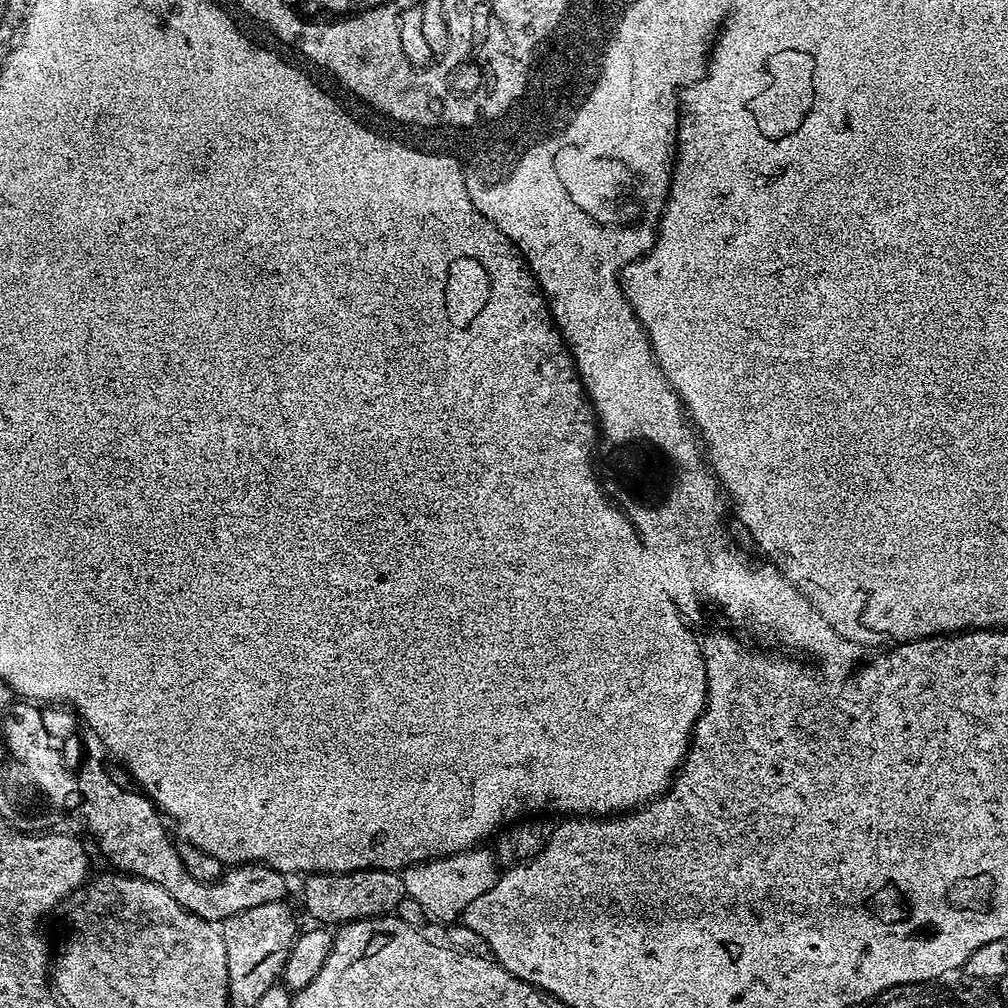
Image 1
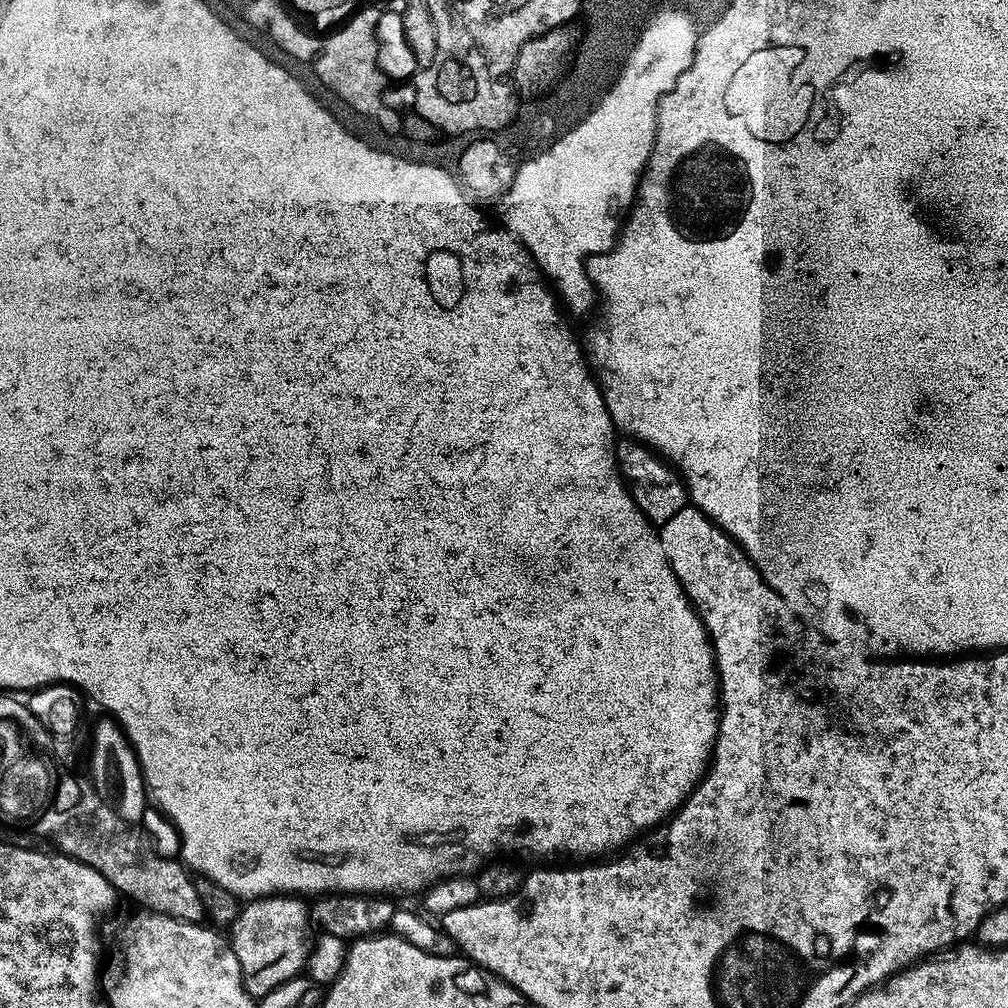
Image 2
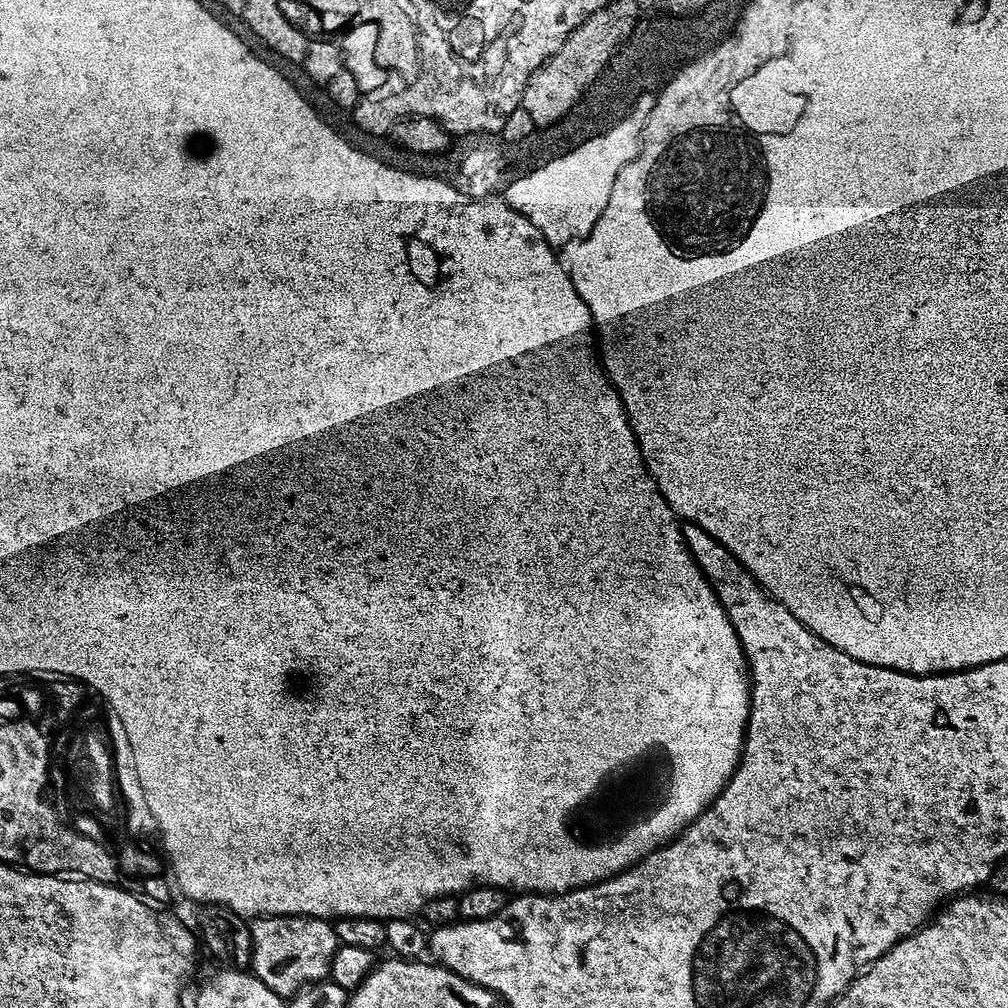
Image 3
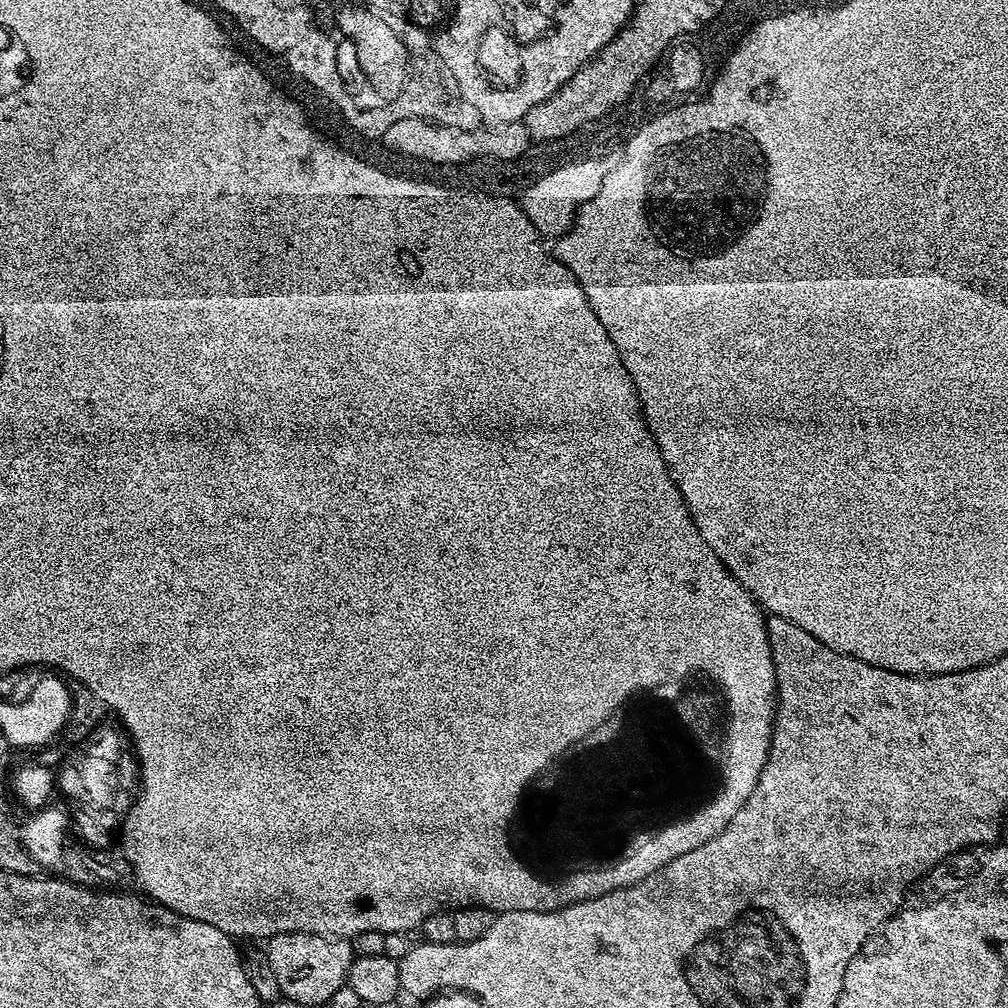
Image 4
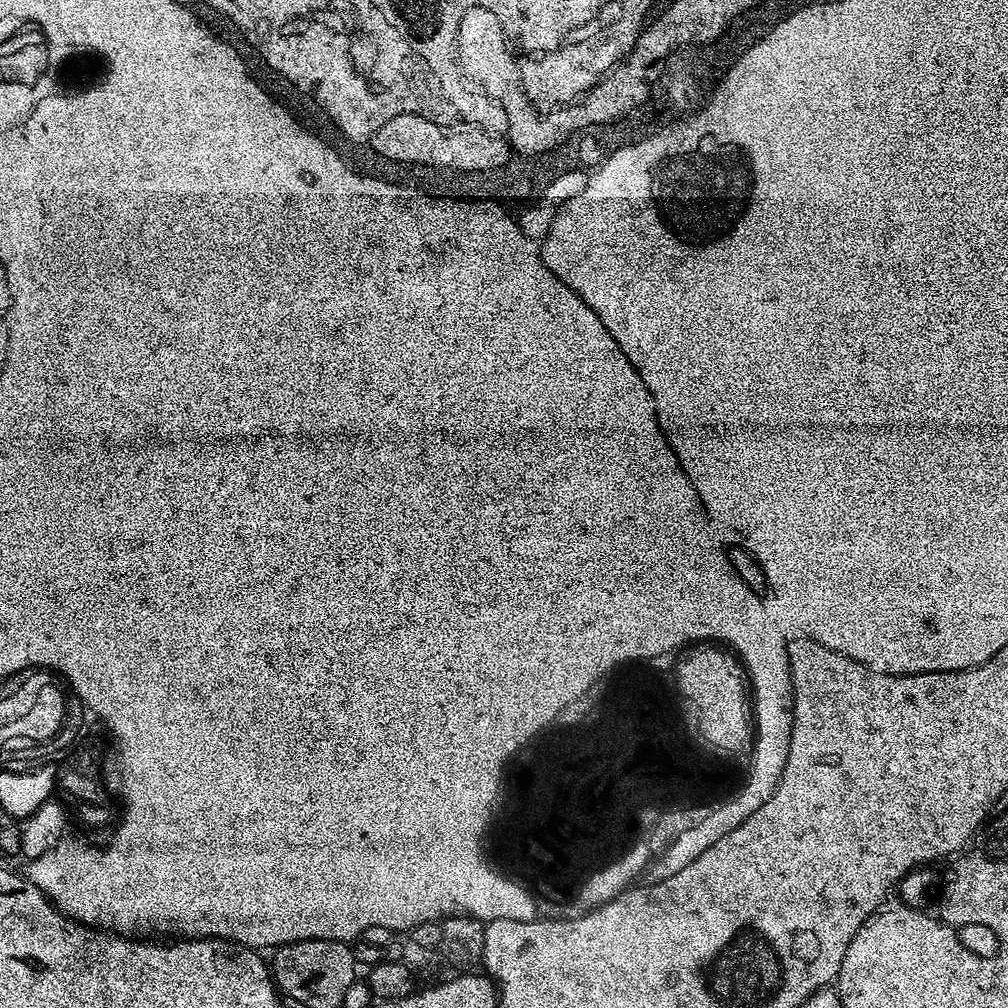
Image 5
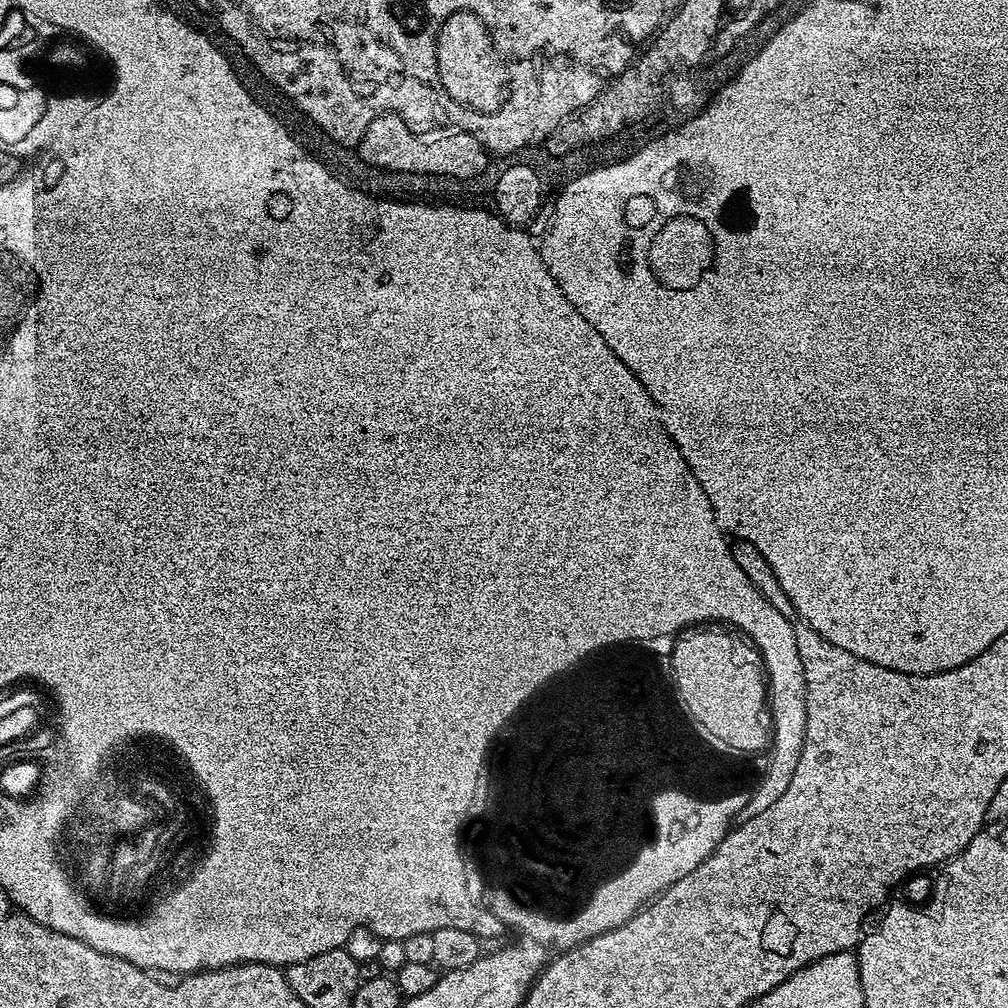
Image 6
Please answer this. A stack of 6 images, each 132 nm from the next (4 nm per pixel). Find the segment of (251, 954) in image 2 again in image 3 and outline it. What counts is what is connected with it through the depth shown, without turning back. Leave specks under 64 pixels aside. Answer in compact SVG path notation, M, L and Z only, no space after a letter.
M264 914L253 919L251 971L285 998L292 998L308 985L327 981L338 947L336 929L328 923L315 914Z

